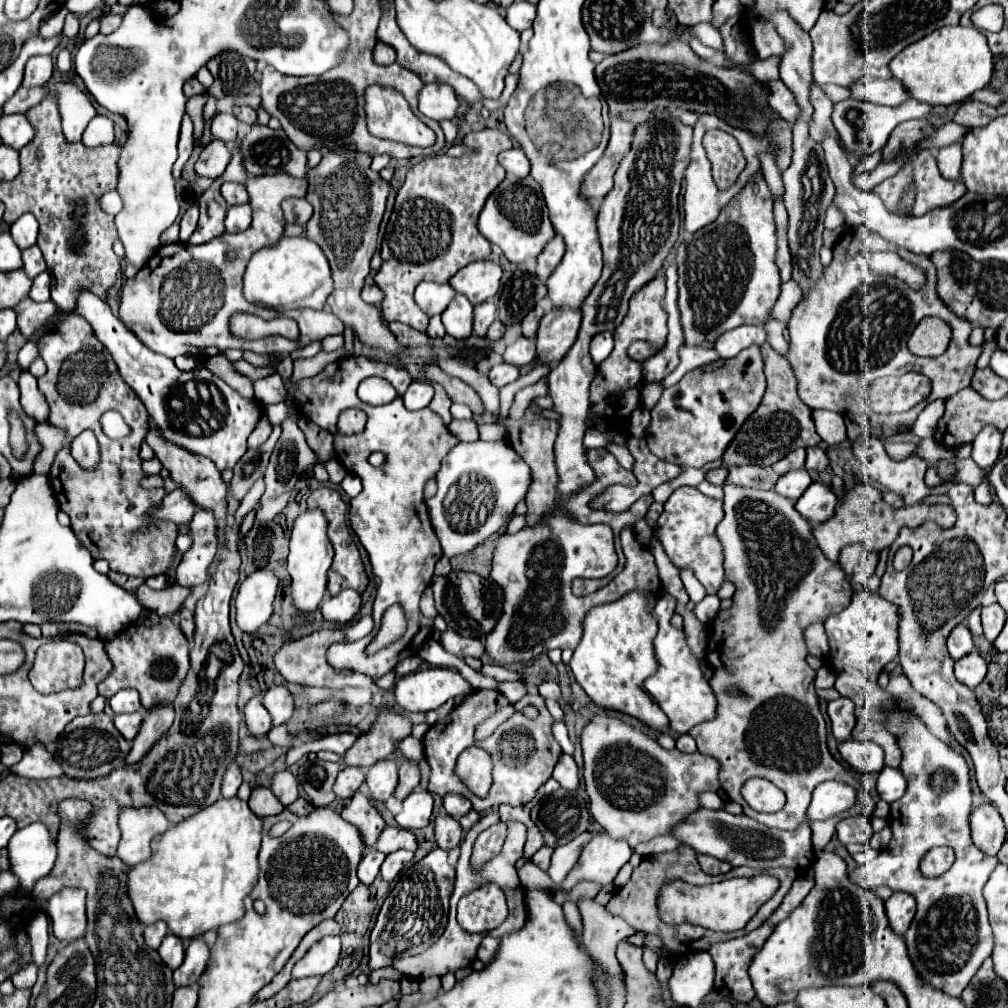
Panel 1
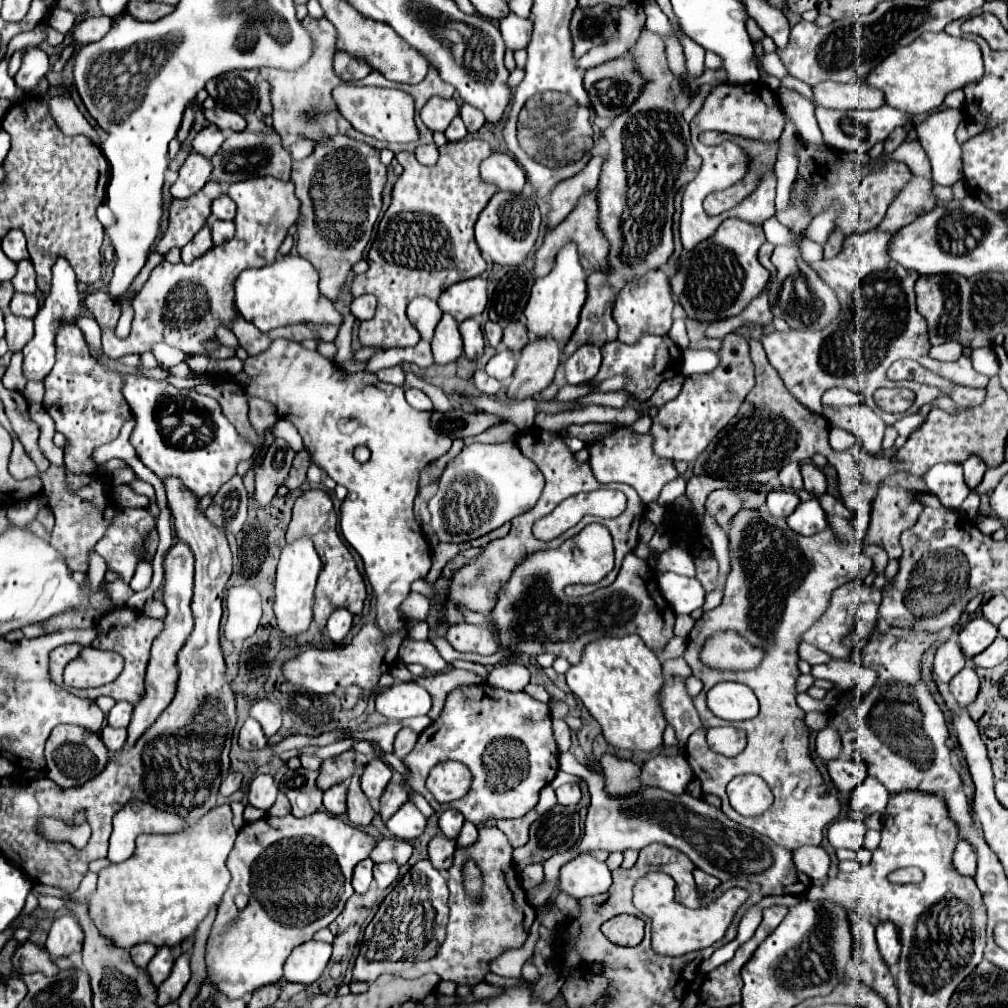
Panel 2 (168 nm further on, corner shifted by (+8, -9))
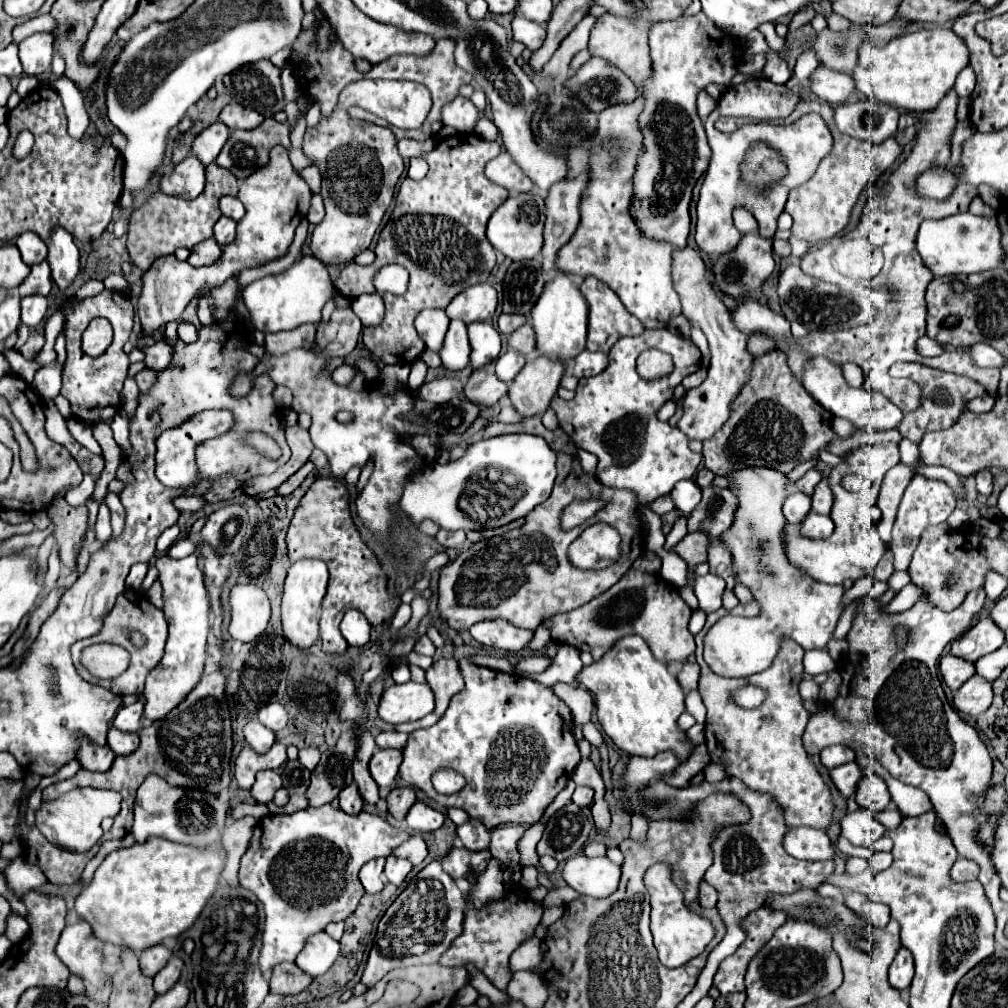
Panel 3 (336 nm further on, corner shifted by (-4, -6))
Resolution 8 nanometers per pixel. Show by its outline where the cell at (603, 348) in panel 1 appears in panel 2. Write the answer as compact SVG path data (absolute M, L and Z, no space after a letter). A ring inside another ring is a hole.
M586 344L580 346L568 360L564 360L564 374L568 384L584 384L590 382L600 370L602 354L598 346Z

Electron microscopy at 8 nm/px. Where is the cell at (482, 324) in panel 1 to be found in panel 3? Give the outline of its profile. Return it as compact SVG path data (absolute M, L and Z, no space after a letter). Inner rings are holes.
M478 321L468 325L470 339L470 365L472 369L482 369L490 361L494 361L500 353L500 333L488 321Z

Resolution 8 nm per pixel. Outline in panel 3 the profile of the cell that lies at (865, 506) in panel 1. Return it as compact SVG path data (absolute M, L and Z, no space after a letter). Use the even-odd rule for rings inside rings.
M922 475L912 477L910 485L904 491L904 497L902 497L902 503L898 509L898 517L894 523L894 531L892 531L892 541L890 541L890 551L894 553L896 569L906 569L910 565L912 553L914 553L924 529L930 525L944 523L948 519L948 515L954 511L954 507L956 507L956 499L944 481L926 479Z

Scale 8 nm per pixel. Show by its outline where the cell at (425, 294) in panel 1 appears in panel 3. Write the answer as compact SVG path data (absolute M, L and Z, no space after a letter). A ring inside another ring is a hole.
M424 309L416 317L414 327L416 327L418 335L424 339L426 347L438 353L442 349L444 335L448 331L448 323L450 323L450 319L446 317L444 309Z

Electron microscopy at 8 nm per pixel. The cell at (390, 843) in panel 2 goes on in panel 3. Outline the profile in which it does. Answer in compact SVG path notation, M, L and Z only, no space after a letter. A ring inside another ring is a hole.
M412 835L406 843L402 843L396 851L394 851L396 857L402 857L402 859L408 859L412 865L420 865L426 855L428 855L428 849L426 849L426 843L420 835Z

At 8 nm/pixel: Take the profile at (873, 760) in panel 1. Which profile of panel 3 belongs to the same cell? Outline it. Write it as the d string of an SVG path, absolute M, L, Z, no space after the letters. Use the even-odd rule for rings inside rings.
M852 761L852 763L846 763L846 765L840 765L840 767L832 769L830 777L832 777L832 783L836 785L836 789L840 791L840 795L848 799L856 793L858 781L864 777L864 771L860 771L858 763Z

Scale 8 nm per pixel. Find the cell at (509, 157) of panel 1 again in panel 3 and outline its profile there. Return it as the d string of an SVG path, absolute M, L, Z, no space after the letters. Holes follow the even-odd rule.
M506 151L486 165L486 177L496 185L506 187L510 193L528 193L532 189L532 181L512 163Z

